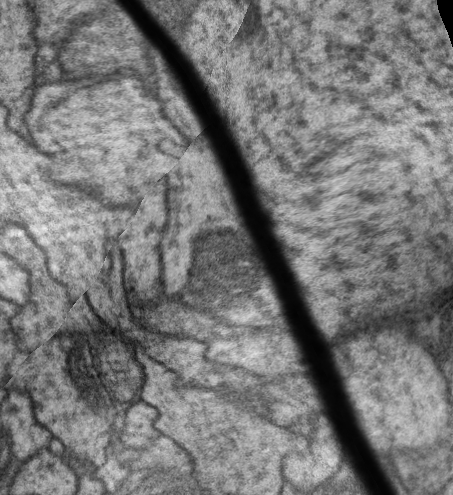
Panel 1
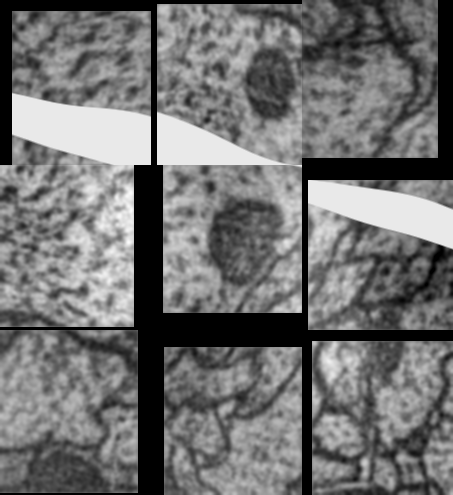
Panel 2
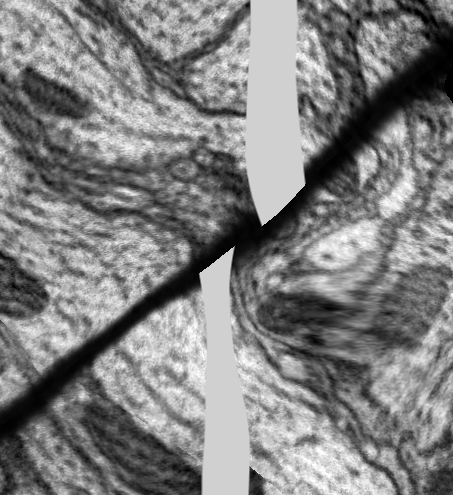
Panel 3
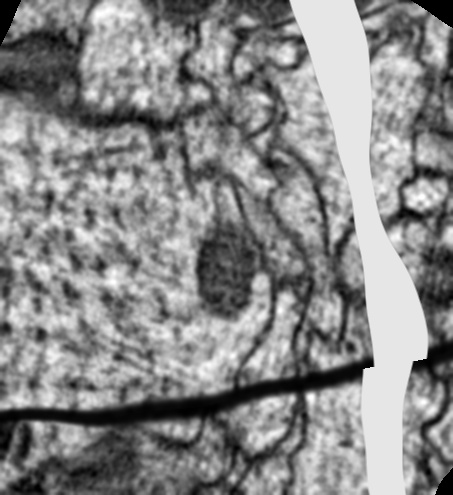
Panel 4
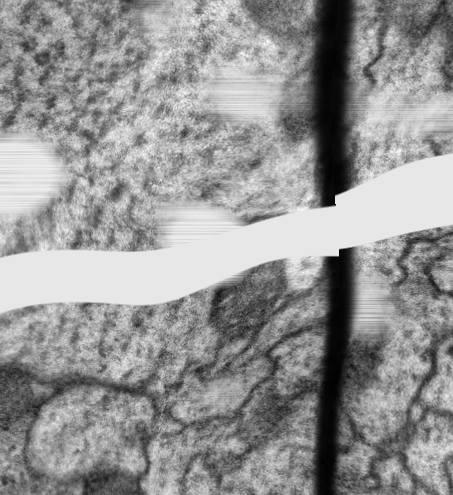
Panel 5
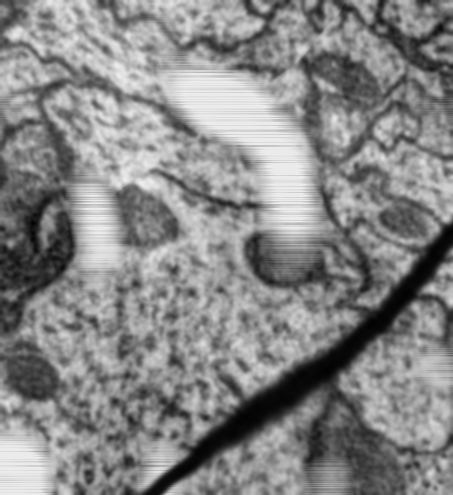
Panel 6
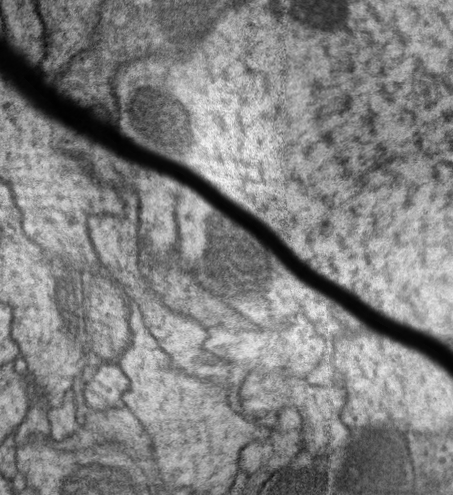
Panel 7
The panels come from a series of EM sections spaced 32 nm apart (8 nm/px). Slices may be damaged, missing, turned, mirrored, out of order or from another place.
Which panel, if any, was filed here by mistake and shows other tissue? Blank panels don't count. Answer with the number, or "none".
3

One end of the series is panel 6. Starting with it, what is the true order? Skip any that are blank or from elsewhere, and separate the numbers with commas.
6, 5, 1, 7, 4, 2

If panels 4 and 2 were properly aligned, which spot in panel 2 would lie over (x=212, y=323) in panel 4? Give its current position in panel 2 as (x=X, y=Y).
(x=245, y=195)

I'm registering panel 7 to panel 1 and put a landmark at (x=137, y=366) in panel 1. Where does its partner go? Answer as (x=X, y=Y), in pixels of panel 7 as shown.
(x=128, y=330)

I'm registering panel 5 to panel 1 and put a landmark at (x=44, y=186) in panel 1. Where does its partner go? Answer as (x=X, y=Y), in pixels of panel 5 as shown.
(x=360, y=157)

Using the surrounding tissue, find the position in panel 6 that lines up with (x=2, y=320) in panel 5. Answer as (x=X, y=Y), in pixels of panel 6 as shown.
(x=242, y=452)

